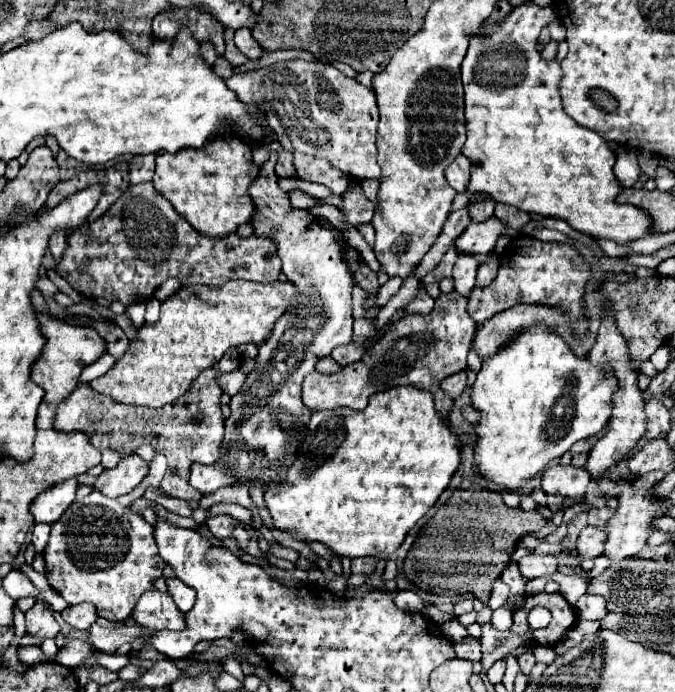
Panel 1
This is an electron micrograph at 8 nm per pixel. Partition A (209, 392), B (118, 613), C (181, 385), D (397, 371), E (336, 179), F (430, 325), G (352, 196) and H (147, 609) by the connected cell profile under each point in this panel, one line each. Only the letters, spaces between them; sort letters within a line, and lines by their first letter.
A
B
C
D F
E
G
H

